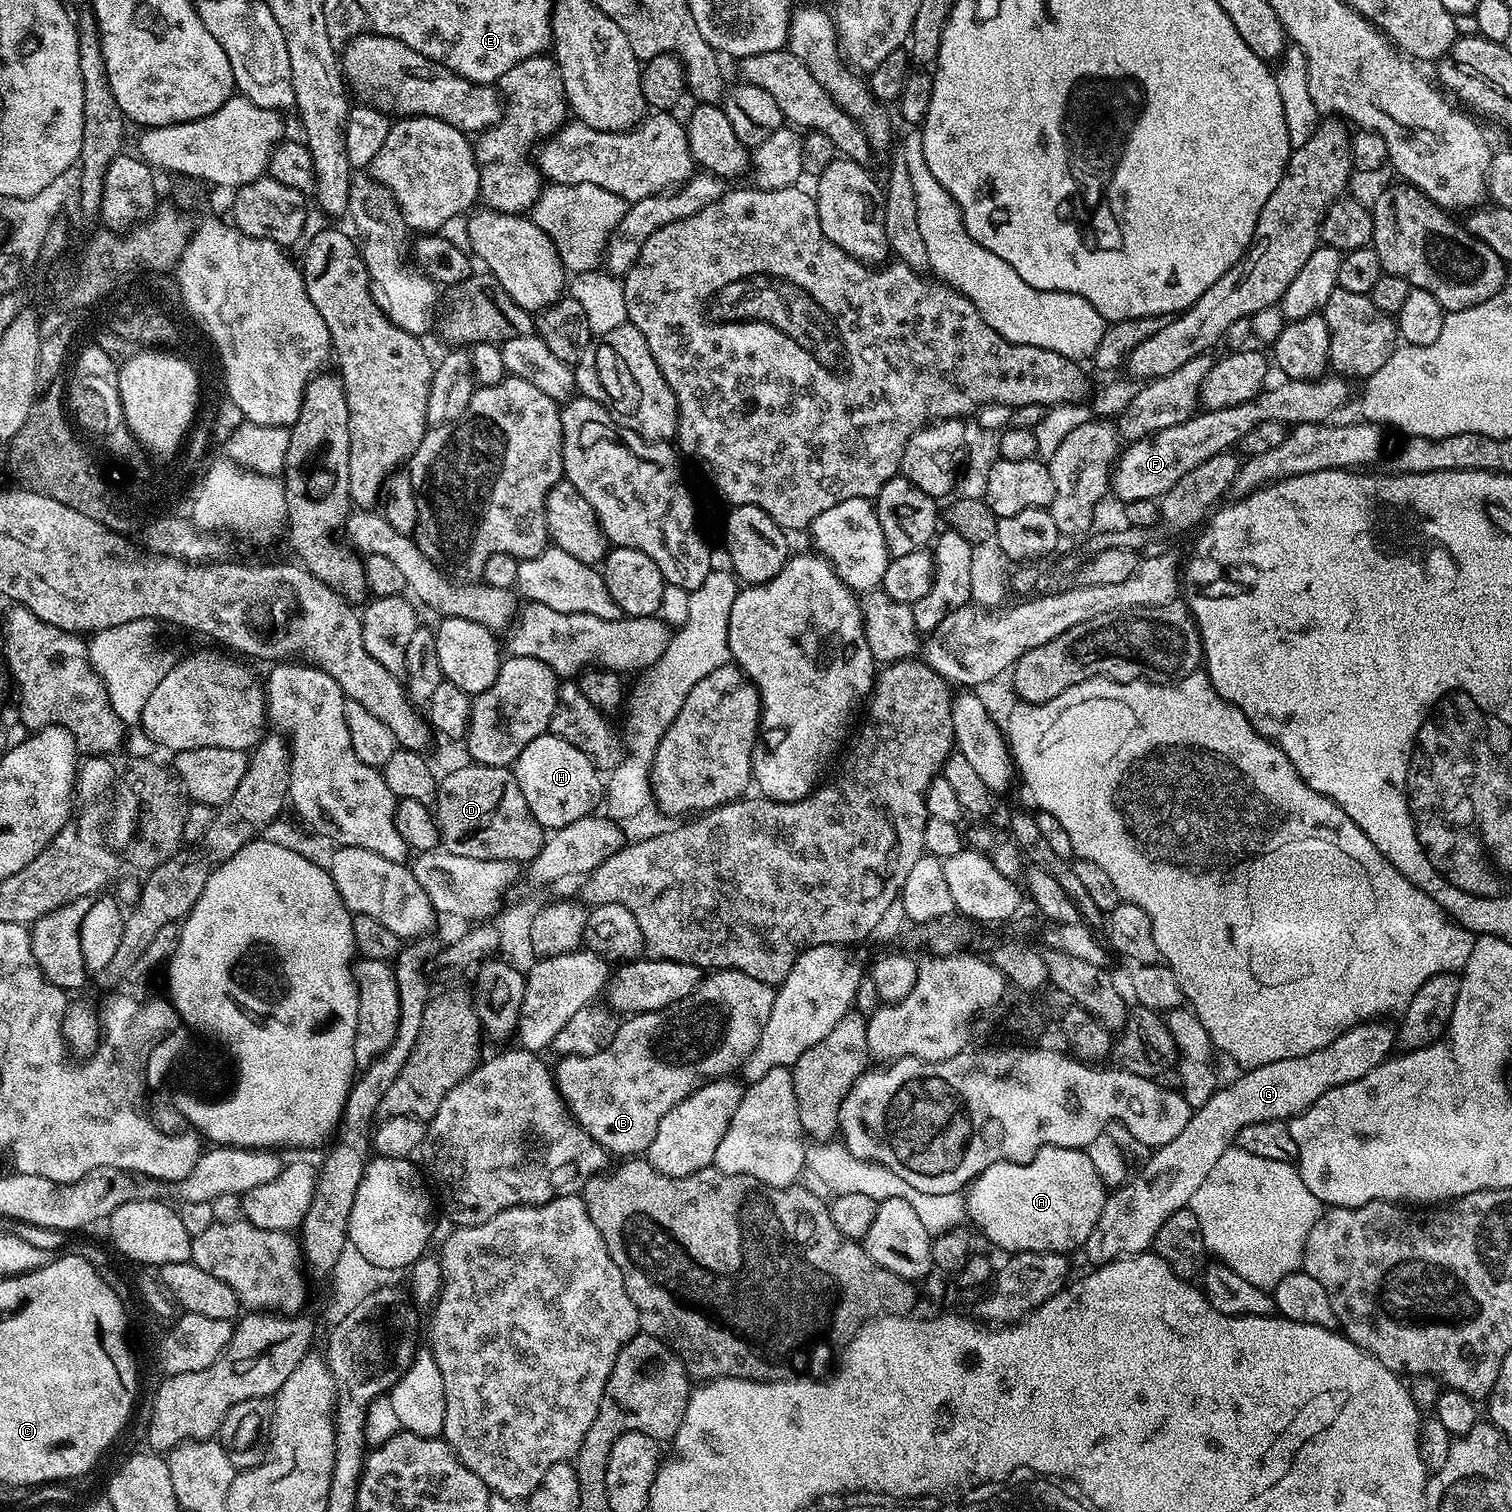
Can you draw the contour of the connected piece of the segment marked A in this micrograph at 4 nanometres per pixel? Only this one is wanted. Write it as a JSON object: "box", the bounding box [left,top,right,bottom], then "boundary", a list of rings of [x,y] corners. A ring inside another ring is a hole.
{"box":[966,1144,1106,1252],"boundary":[[[1045,1144],[1023,1164],[998,1162],[966,1188],[966,1216],[996,1248],[1013,1252],[1063,1252],[1083,1249],[1102,1218],[1106,1185],[1087,1151]]]}

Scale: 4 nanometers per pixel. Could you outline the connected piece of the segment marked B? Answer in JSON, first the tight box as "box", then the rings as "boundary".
{"box":[554,971,776,1158],"boundary":[[[713,971],[701,979],[699,988],[690,997],[690,1002],[672,1004],[668,1008],[663,1008],[657,1012],[641,1012],[625,1019],[620,1025],[618,1034],[610,1042],[610,1046],[606,1046],[598,1054],[593,1056],[560,1056],[556,1060],[558,1061],[557,1064],[554,1064],[556,1087],[559,1088],[560,1096],[563,1098],[564,1103],[567,1104],[568,1111],[571,1112],[573,1120],[587,1132],[591,1140],[597,1140],[604,1147],[605,1152],[609,1154],[617,1152],[620,1158],[632,1158],[637,1154],[647,1153],[650,1142],[654,1142],[654,1134],[658,1130],[658,1122],[662,1122],[662,1118],[666,1118],[666,1114],[670,1114],[670,1110],[674,1110],[674,1106],[678,1106],[678,1102],[690,1098],[690,1094],[694,1094],[712,1080],[731,1077],[735,1073],[732,1071],[735,1068],[737,1071],[743,1065],[744,1059],[754,1050],[754,1046],[770,1018],[770,1010],[774,1006],[775,1001],[776,988],[773,985],[758,982],[758,978],[750,978],[741,972]]]}

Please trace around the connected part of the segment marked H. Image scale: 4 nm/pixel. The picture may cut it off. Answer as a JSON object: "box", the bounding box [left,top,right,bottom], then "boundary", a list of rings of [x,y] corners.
{"box":[514,734,606,830],"boundary":[[[551,734],[534,738],[534,742],[518,754],[514,771],[522,798],[526,798],[526,806],[530,806],[530,814],[534,814],[545,830],[570,826],[570,822],[578,822],[578,818],[593,815],[599,804],[601,807],[606,792],[601,769],[596,768],[578,746],[570,746],[570,742]]]}

